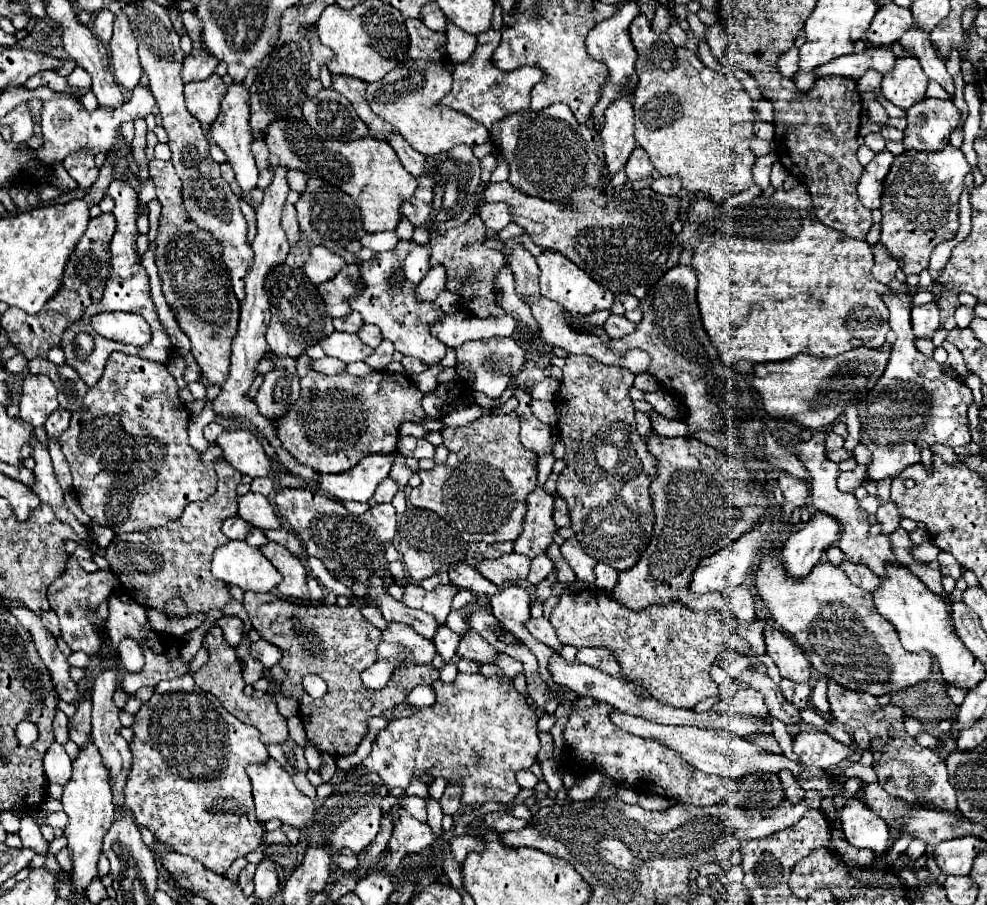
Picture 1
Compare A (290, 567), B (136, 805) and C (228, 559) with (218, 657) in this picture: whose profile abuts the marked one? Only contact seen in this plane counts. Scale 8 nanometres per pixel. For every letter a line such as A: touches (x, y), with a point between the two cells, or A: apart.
A: apart
B: touches (221, 702)
C: apart

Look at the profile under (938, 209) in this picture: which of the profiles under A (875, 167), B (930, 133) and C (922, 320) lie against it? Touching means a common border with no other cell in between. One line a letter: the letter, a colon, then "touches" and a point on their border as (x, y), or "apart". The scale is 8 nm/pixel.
A: touches (884, 181)
B: touches (926, 152)
C: apart

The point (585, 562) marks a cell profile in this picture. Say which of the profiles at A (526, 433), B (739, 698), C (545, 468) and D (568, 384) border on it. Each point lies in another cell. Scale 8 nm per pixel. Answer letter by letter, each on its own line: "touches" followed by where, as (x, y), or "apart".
A: apart
B: apart
C: apart
D: touches (583, 550)

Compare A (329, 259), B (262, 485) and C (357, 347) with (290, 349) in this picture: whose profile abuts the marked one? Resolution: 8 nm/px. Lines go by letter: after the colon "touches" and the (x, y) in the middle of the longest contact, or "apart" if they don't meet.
A: touches (308, 277)
B: apart
C: touches (327, 336)

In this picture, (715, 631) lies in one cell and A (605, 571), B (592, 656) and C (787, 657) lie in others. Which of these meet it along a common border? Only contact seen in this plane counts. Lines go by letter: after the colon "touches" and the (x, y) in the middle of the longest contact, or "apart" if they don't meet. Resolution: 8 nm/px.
A: touches (602, 588)
B: touches (608, 652)
C: apart

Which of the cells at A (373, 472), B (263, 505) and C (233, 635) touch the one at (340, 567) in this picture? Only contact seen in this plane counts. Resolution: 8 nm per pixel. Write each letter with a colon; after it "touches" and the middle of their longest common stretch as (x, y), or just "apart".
A: touches (326, 493)
B: touches (276, 510)
C: apart

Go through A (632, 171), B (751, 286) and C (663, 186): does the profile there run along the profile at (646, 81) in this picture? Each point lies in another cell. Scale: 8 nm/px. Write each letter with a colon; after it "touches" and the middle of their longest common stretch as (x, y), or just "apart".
A: touches (647, 155)
B: touches (722, 196)
C: touches (676, 176)

